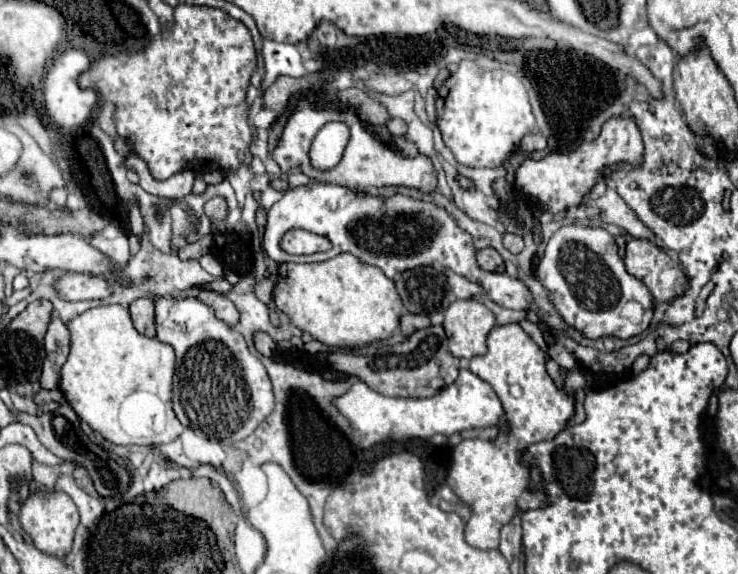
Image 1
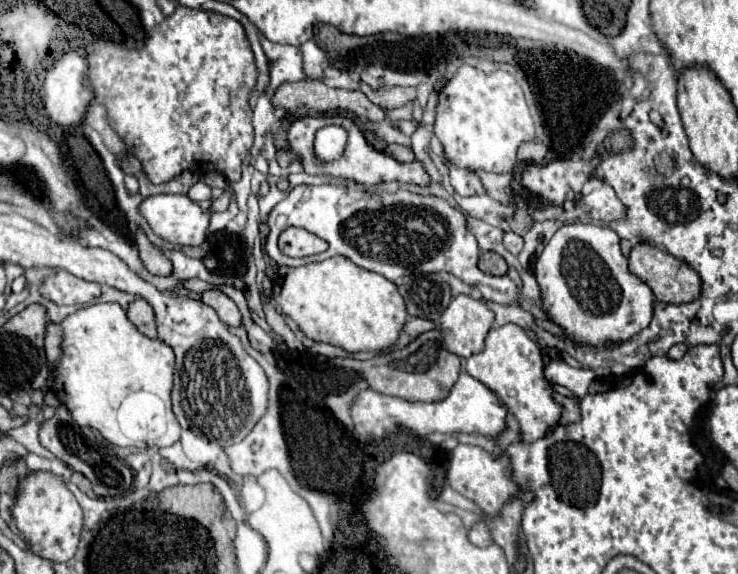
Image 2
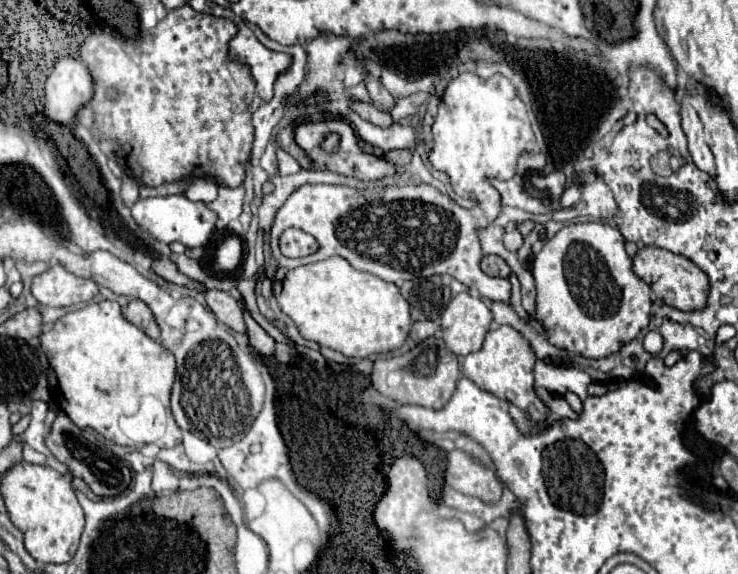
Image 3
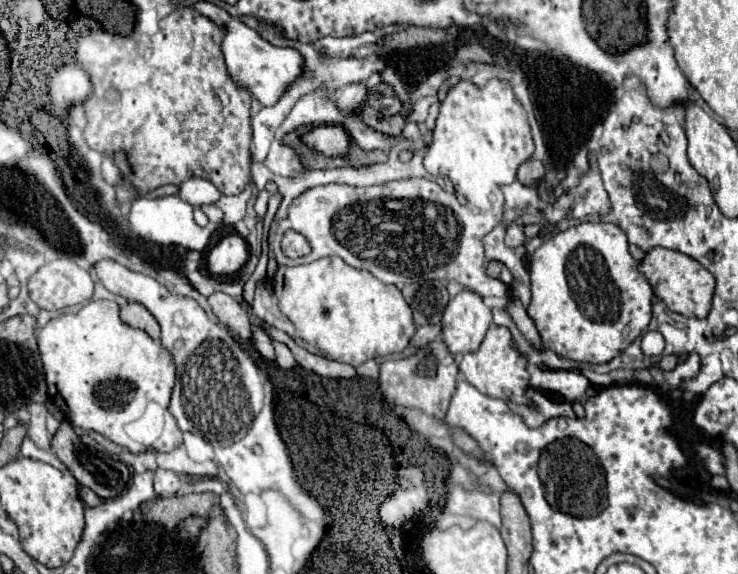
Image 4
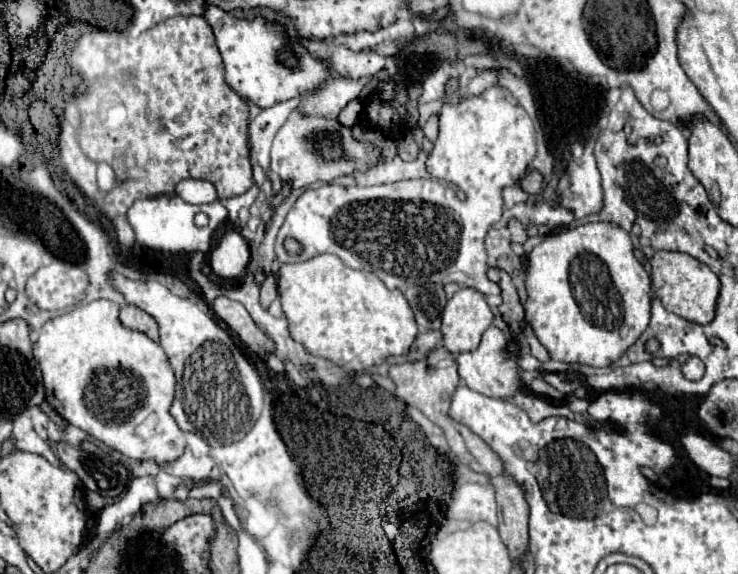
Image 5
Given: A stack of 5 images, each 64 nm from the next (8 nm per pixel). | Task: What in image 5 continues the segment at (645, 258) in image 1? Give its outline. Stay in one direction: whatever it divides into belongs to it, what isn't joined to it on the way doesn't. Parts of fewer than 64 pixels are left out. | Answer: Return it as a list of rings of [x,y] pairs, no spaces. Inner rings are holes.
[[[660,250],[660,252],[654,252],[654,256],[650,258],[650,276],[652,276],[654,294],[662,300],[668,312],[674,312],[698,324],[708,324],[714,318],[720,280],[706,264],[700,264],[696,258],[682,252]]]

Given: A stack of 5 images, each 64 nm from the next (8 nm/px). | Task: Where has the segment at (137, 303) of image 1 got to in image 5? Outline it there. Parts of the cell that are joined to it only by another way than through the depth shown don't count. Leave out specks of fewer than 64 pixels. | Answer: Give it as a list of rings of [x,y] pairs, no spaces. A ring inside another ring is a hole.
[[[130,304],[122,306],[120,308],[120,322],[126,328],[140,330],[146,336],[150,336],[152,340],[158,340],[158,324],[156,324],[156,320],[150,314],[146,314],[144,310],[140,310],[138,306],[130,306]]]

